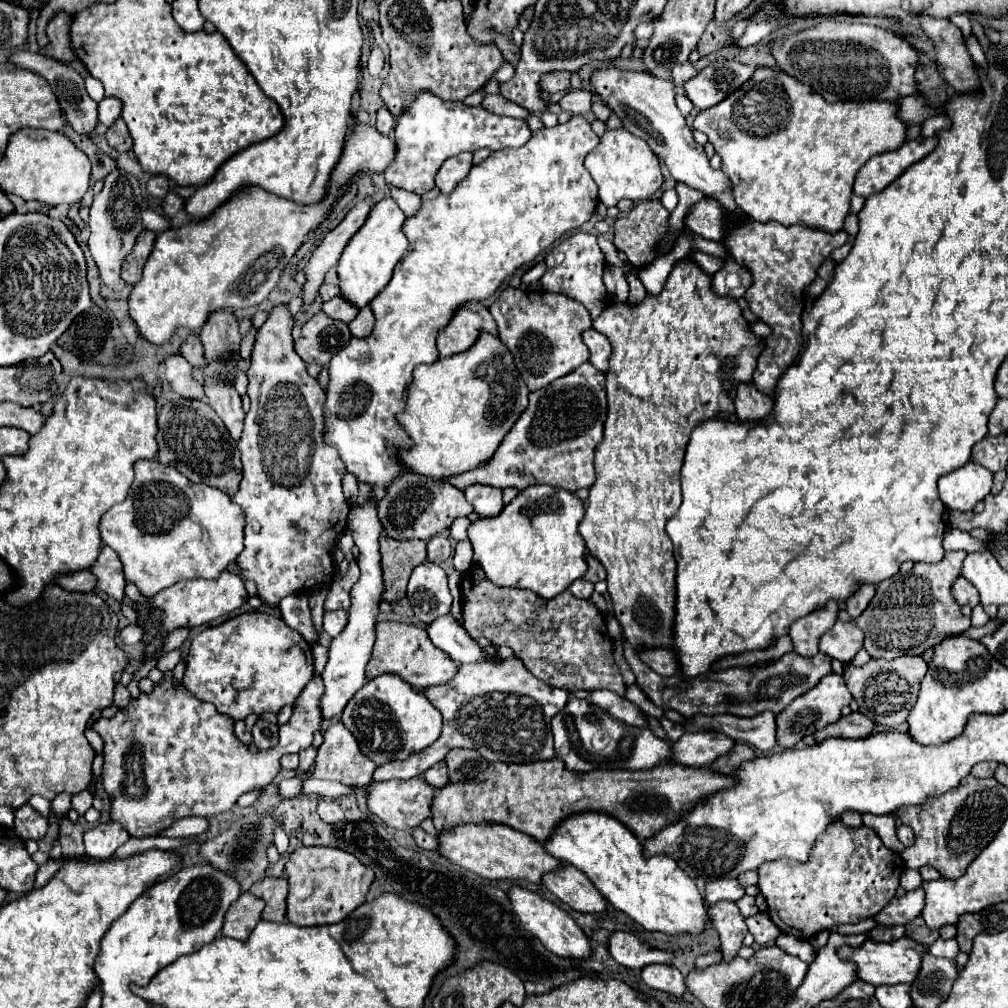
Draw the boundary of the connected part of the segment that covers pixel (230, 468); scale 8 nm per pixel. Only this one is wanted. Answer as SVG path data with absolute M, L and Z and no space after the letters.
M178 398L164 402L158 410L158 454L156 460L180 470L192 482L204 482L224 490L226 494L236 494L242 480L240 452L232 436L228 434L224 422L218 414L208 408L208 402L194 398Z

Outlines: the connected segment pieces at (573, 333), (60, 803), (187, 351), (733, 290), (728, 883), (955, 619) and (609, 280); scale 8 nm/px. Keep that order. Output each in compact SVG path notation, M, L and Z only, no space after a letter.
M508 286L494 300L490 312L498 324L500 340L512 352L514 364L528 390L544 388L556 378L570 374L590 356L586 344L582 342L582 332L592 326L592 316L584 306L564 294Z
M58 794L54 800L52 800L52 808L54 812L58 812L60 816L66 816L68 810L70 810L70 794Z
M192 334L184 344L182 344L182 356L198 370L202 370L206 366L206 360L204 360L204 350L202 350L202 342L200 342L200 336L198 334Z
M730 254L724 262L724 268L714 276L712 288L716 294L726 294L732 298L742 298L752 286L752 274L746 266L738 264Z
M710 880L706 884L706 902L714 904L714 902L722 902L722 900L730 900L736 902L744 896L744 888L738 884L738 880Z
M948 552L938 564L914 564L908 574L894 574L876 588L876 596L856 620L864 630L864 648L872 658L892 660L908 654L924 654L928 648L940 644L946 636L960 634L970 628L970 618L960 612L960 604L952 596L952 584L960 576L966 552Z
M606 264L604 286L606 286L608 296L612 296L614 302L626 302L628 300L628 282L626 282L624 272L618 266Z

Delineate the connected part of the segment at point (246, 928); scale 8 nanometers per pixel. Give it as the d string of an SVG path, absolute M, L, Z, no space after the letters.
M244 892L240 894L240 898L230 906L224 926L222 926L222 934L236 938L236 940L244 940L250 936L250 932L254 930L254 926L260 922L262 918L262 910L264 910L264 900Z

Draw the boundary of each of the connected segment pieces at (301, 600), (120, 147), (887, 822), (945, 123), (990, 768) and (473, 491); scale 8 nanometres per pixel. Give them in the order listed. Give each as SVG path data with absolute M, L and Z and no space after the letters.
M306 594L286 596L280 602L280 612L282 612L282 620L288 622L290 628L300 632L306 638L306 642L310 642L310 644L318 642L318 632L314 630L314 624L312 624L312 616L310 616L308 596Z
M120 118L118 122L114 122L108 130L106 130L106 140L110 144L110 148L118 150L118 152L128 152L132 150L132 138L130 138L130 132L124 124L124 120Z
M862 814L862 822L864 822L866 826L876 824L876 832L878 832L878 836L882 838L884 846L888 846L890 850L894 850L894 852L898 852L898 854L904 850L902 842L900 842L900 840L898 840L898 836L896 836L894 818L892 818L890 814L884 814L884 816L876 816L876 814Z
M946 114L932 116L932 118L928 118L928 120L922 122L922 136L934 136L936 132L946 130L946 128L950 128L950 126L952 126L950 116L946 116Z
M980 762L980 764L976 764L972 768L972 776L976 776L976 778L992 778L996 766L998 766L998 762Z
M480 484L468 486L464 494L480 516L496 516L504 508L502 490L496 490L494 486L480 486Z

